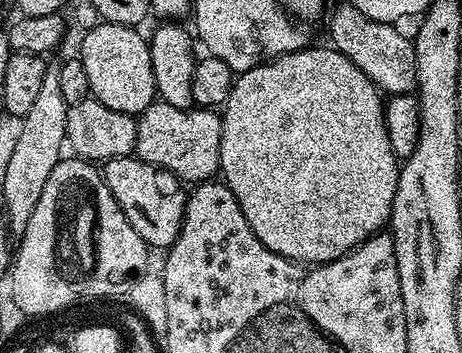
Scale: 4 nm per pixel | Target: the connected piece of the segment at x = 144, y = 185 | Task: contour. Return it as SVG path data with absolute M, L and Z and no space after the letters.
M136 156L111 159L104 163L103 173L107 188L111 188L111 196L115 196L119 208L125 213L125 219L131 228L135 228L135 232L139 232L145 245L150 248L172 246L185 219L186 191L181 191L180 185L161 183L162 171Z

